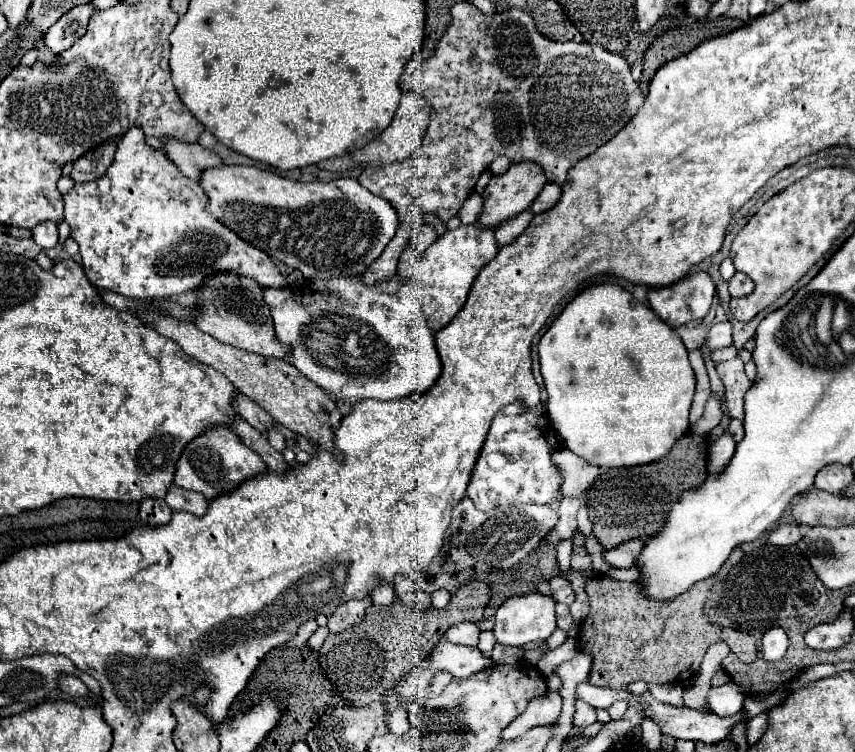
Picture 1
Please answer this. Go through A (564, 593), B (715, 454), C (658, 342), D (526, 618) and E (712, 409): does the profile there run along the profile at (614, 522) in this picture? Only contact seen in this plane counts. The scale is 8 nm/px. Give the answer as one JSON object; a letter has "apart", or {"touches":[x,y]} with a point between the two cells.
{"A":"apart","B":{"touches":[707,460]},"C":{"touches":[648,463]},"D":"apart","E":{"touches":[697,434]}}

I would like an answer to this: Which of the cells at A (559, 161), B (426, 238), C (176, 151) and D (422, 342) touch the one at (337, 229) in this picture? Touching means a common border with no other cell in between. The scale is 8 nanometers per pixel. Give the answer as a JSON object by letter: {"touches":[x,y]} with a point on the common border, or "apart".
{"A":{"touches":[392,207]},"B":"apart","C":{"touches":[208,167]},"D":{"touches":[341,276]}}

